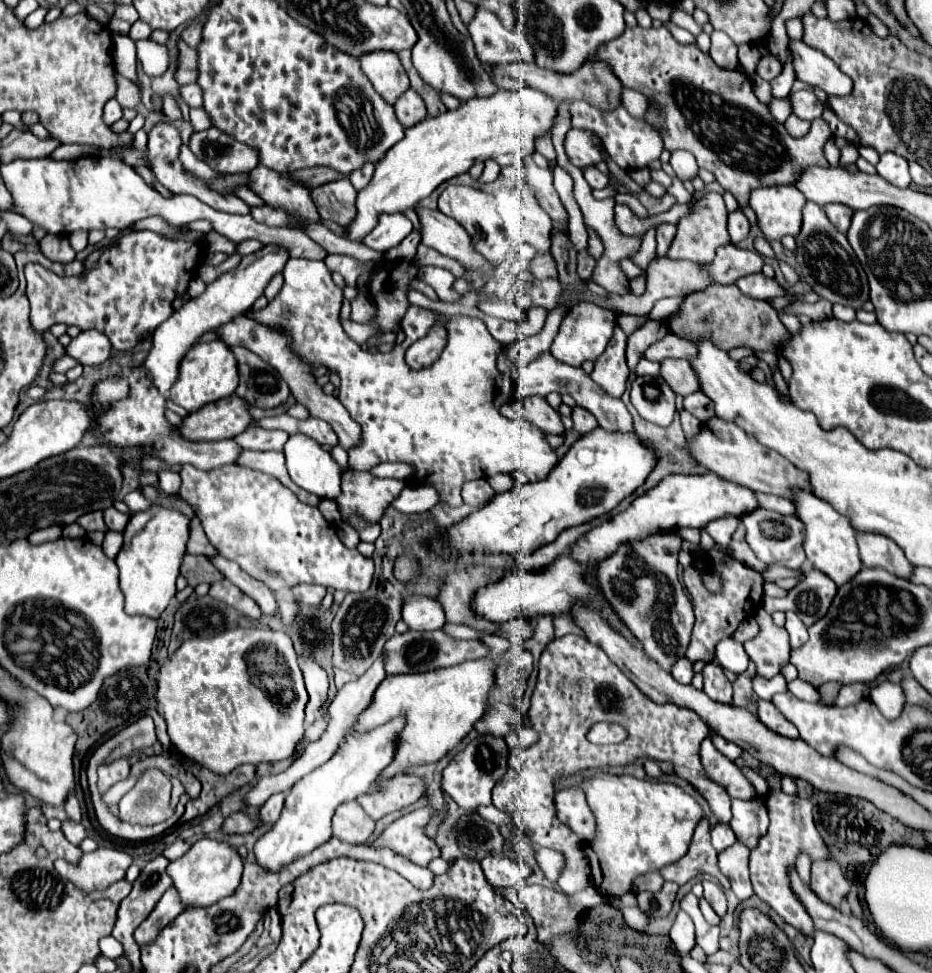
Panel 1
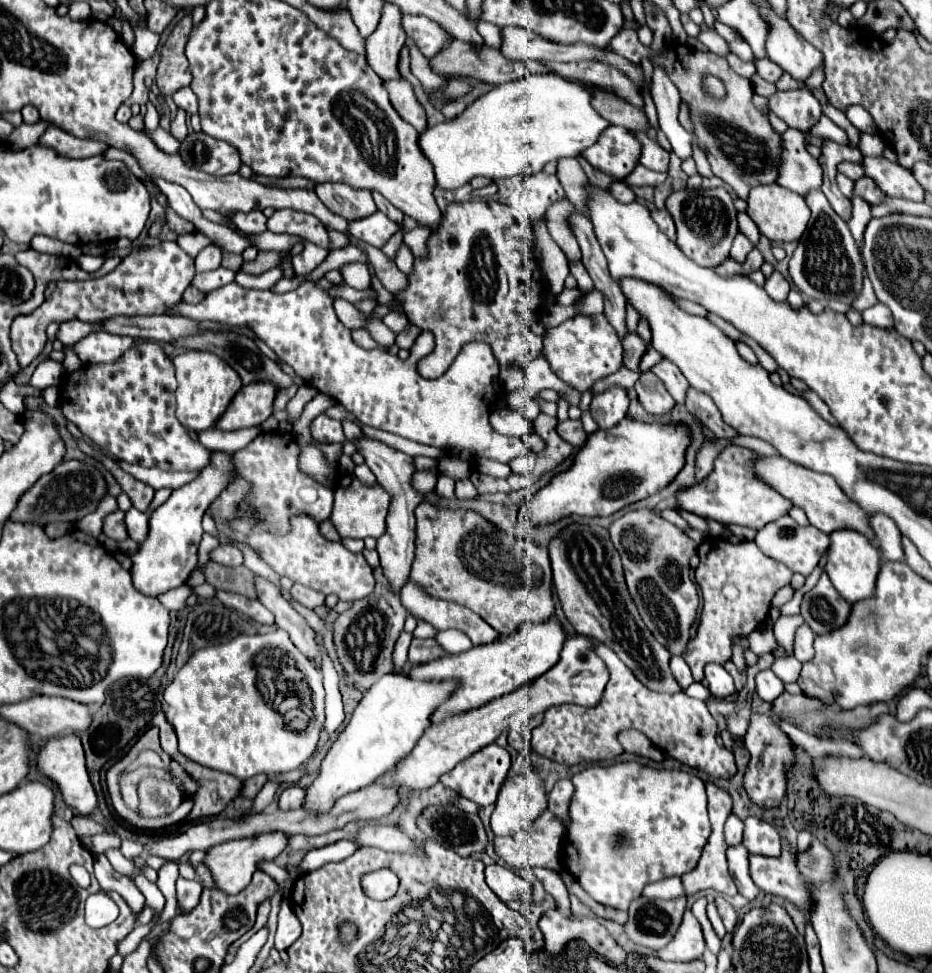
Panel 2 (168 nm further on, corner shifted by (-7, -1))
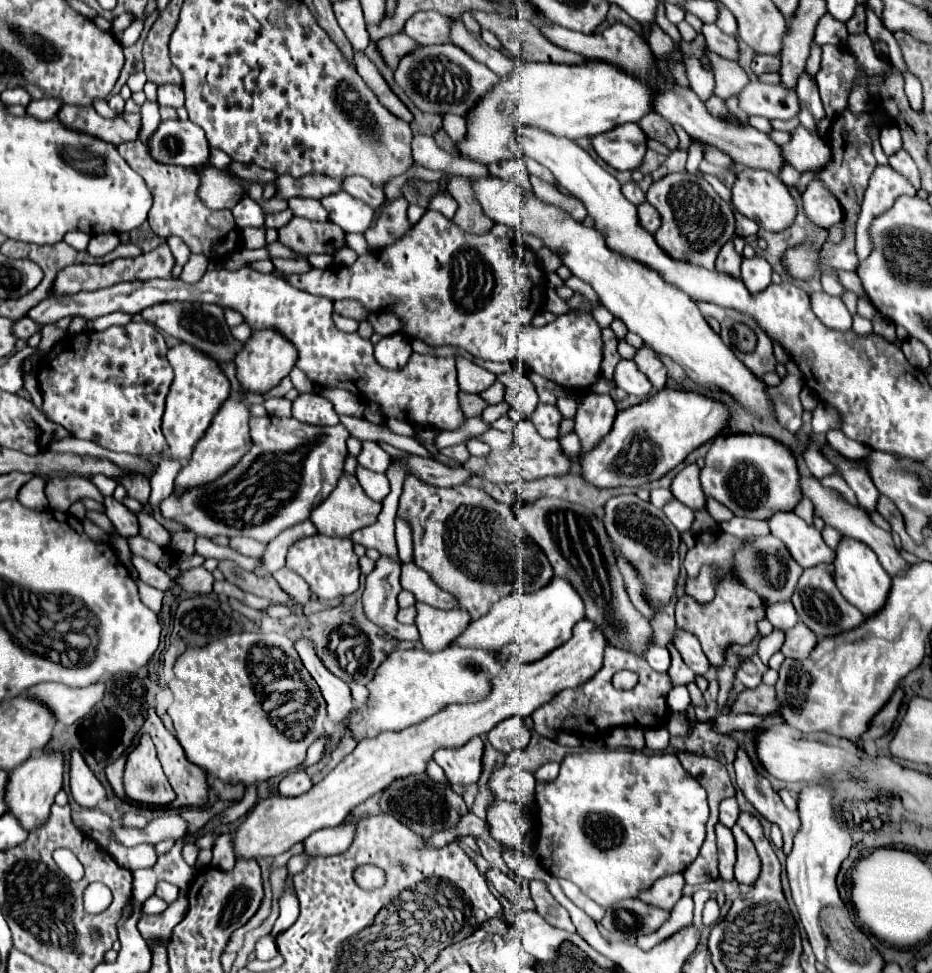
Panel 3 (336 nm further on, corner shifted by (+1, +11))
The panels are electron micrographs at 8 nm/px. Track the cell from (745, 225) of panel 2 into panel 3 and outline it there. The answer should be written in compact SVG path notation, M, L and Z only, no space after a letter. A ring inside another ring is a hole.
M736 212L736 234L738 236L742 236L742 238L746 238L746 236L754 236L756 232L758 232L758 224L756 222L752 222L752 220L748 220L746 216L742 216L742 214L738 214Z

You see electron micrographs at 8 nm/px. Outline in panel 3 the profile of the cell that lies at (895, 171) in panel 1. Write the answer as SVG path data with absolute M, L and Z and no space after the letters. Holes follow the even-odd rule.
M876 166L856 224L856 254L860 260L866 260L874 250L870 240L872 220L882 212L886 212L888 208L892 208L894 200L902 194L916 196L916 190L904 176L894 172L890 166Z

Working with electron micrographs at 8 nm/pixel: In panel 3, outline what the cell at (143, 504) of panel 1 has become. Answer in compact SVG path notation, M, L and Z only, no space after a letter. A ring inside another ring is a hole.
M92 476L90 478L90 482L102 492L102 496L112 496L112 492L114 492L114 488L116 488L116 482L114 480L110 480L110 478L106 478L106 476Z

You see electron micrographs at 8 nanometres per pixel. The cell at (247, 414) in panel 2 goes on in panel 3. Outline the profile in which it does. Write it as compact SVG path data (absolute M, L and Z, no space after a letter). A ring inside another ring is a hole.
M270 328L266 332L252 332L250 340L246 342L246 348L242 348L242 352L238 352L238 356L234 360L236 376L246 390L264 394L270 388L278 386L280 380L290 374L290 370L296 364L296 358L298 358L298 352L296 352L294 344L290 344L290 340L286 340L286 336L282 336L278 332L270 332Z

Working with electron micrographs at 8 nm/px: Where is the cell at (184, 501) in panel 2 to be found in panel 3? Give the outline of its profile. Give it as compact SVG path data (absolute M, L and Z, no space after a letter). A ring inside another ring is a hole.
M230 396L220 406L220 410L214 416L210 428L206 430L206 434L196 444L190 462L178 472L176 488L186 490L186 488L194 488L194 486L200 486L200 484L214 482L224 472L228 472L234 464L238 464L238 460L250 450L250 426L248 426L248 420L250 420L250 408L238 396Z

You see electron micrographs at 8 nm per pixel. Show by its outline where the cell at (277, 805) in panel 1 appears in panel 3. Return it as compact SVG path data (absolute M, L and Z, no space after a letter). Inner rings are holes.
M296 770L292 774L288 774L282 782L280 782L280 794L282 796L298 796L298 794L304 794L312 788L312 780L306 772L302 770Z

